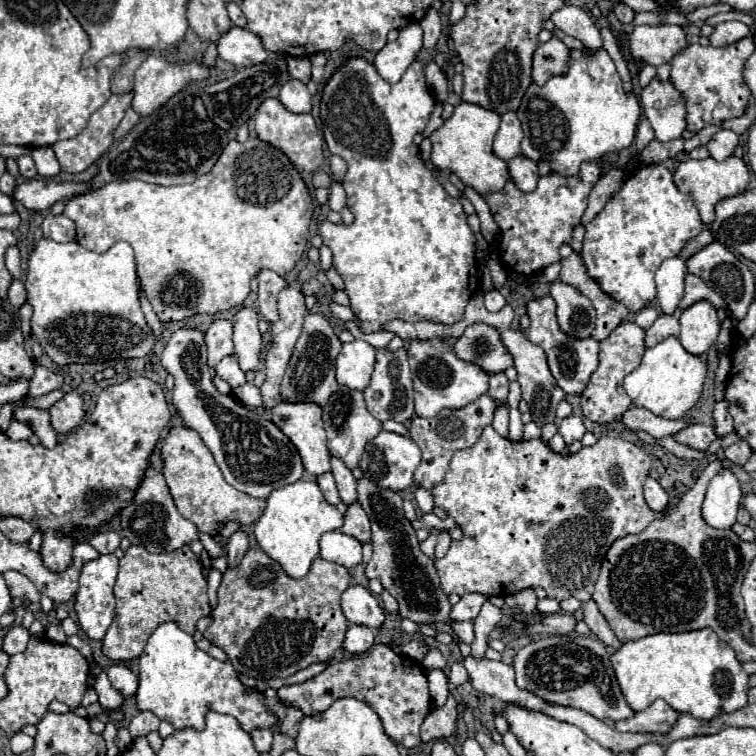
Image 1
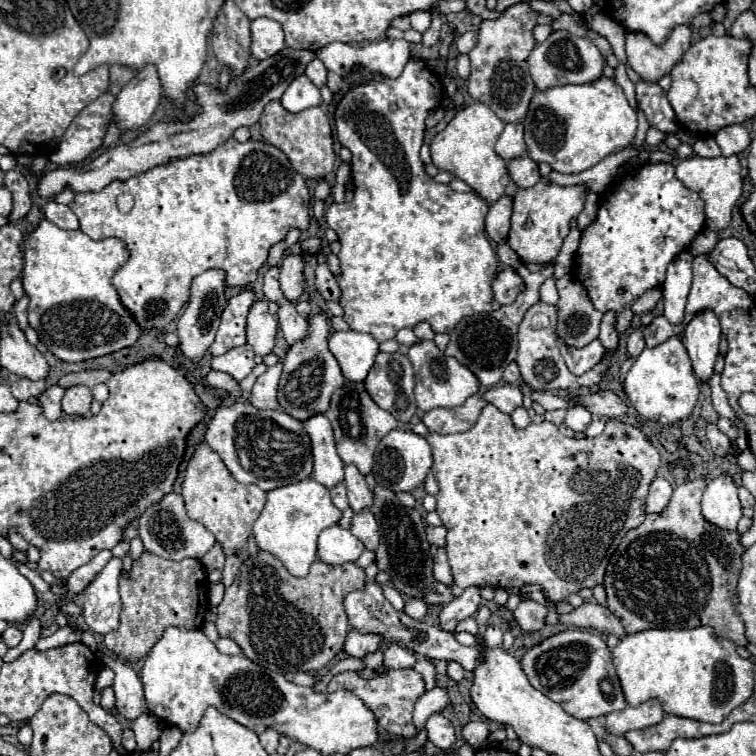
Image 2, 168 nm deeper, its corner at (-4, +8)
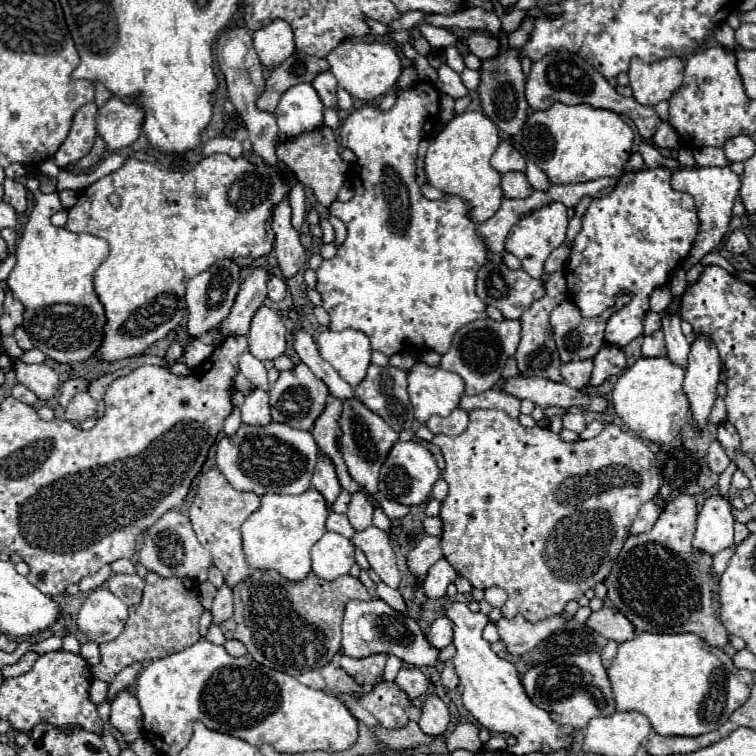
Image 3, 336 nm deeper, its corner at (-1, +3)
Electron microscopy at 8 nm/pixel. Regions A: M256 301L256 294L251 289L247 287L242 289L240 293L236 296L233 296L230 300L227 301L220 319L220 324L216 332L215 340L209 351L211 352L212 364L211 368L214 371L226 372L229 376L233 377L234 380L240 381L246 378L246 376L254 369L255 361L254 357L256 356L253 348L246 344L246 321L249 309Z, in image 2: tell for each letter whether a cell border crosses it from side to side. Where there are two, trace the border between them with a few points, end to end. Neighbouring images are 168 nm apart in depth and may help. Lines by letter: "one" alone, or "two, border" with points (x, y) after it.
A: two, border (245, 343), (237, 347), (231, 347), (221, 355), (213, 357)

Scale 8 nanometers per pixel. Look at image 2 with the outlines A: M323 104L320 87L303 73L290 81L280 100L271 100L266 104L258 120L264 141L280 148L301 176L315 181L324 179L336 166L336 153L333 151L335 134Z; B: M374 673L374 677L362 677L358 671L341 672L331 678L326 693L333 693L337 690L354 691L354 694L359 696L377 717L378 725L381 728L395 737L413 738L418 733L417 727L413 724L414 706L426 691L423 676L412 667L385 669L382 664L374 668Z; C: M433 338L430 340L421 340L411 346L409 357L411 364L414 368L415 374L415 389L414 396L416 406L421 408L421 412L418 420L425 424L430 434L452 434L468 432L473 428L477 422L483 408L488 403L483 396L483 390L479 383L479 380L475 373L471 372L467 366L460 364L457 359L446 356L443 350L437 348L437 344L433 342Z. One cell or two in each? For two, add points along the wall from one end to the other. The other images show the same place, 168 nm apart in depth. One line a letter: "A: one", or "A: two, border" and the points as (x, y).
A: two, border (280, 100), (284, 107), (293, 112), (300, 111), (306, 107), (321, 106)
B: one
C: two, border (481, 390), (471, 395), (460, 405), (454, 407), (435, 407), (421, 413)

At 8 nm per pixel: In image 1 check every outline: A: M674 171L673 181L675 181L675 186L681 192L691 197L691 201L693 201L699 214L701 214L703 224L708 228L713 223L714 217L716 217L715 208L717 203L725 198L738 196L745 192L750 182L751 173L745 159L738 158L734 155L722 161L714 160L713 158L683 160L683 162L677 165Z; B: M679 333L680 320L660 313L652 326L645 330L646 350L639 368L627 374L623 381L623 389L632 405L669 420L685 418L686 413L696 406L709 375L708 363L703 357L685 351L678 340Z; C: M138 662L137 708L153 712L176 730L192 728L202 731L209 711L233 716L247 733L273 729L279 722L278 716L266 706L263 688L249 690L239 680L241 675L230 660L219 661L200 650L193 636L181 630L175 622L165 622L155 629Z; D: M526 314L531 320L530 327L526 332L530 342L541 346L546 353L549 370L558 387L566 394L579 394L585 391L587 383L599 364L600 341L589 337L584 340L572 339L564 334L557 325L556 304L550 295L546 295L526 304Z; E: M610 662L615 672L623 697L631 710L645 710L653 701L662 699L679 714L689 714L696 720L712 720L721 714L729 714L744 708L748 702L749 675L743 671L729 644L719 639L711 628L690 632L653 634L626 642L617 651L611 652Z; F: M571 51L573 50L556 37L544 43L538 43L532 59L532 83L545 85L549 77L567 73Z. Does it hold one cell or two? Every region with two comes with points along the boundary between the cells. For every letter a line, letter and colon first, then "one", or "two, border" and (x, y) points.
A: one
B: two, border (677, 337), (671, 335), (646, 348)
C: one
D: one
E: one
F: one

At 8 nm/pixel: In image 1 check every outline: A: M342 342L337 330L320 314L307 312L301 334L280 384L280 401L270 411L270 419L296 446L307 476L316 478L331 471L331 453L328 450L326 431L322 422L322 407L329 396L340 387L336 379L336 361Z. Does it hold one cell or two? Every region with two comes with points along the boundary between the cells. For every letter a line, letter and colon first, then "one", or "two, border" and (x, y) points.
A: two, border (280, 400), (313, 402), (321, 407)

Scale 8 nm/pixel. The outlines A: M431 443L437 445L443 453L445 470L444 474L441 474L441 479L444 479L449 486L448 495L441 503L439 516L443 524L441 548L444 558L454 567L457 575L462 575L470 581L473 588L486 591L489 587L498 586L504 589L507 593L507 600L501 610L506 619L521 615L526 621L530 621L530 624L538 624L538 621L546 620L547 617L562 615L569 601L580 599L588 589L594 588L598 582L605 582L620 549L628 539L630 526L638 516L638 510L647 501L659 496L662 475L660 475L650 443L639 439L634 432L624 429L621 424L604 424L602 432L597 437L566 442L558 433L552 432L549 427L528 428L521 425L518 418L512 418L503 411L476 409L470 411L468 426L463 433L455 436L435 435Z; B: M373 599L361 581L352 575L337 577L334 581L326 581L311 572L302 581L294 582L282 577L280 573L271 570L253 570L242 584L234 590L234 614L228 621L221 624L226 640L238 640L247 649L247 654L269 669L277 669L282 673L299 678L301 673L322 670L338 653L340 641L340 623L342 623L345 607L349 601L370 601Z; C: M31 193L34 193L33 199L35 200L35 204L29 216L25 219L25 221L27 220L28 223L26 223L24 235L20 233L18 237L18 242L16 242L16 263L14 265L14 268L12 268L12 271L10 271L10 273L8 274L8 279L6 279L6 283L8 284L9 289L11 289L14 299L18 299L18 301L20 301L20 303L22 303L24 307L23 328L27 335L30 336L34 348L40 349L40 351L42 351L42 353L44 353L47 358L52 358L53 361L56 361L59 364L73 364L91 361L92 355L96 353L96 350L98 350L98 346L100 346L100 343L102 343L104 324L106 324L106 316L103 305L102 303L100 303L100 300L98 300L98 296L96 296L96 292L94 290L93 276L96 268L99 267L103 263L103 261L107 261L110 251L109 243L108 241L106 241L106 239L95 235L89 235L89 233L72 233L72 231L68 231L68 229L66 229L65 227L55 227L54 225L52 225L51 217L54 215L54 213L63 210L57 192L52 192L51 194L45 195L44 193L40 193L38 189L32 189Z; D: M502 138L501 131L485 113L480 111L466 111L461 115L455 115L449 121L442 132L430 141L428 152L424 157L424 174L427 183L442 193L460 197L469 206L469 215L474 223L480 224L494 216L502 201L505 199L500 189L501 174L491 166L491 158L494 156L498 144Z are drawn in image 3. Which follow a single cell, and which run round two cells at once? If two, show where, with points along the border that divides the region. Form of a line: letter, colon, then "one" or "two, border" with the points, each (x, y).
A: one
B: one
C: one
D: one

